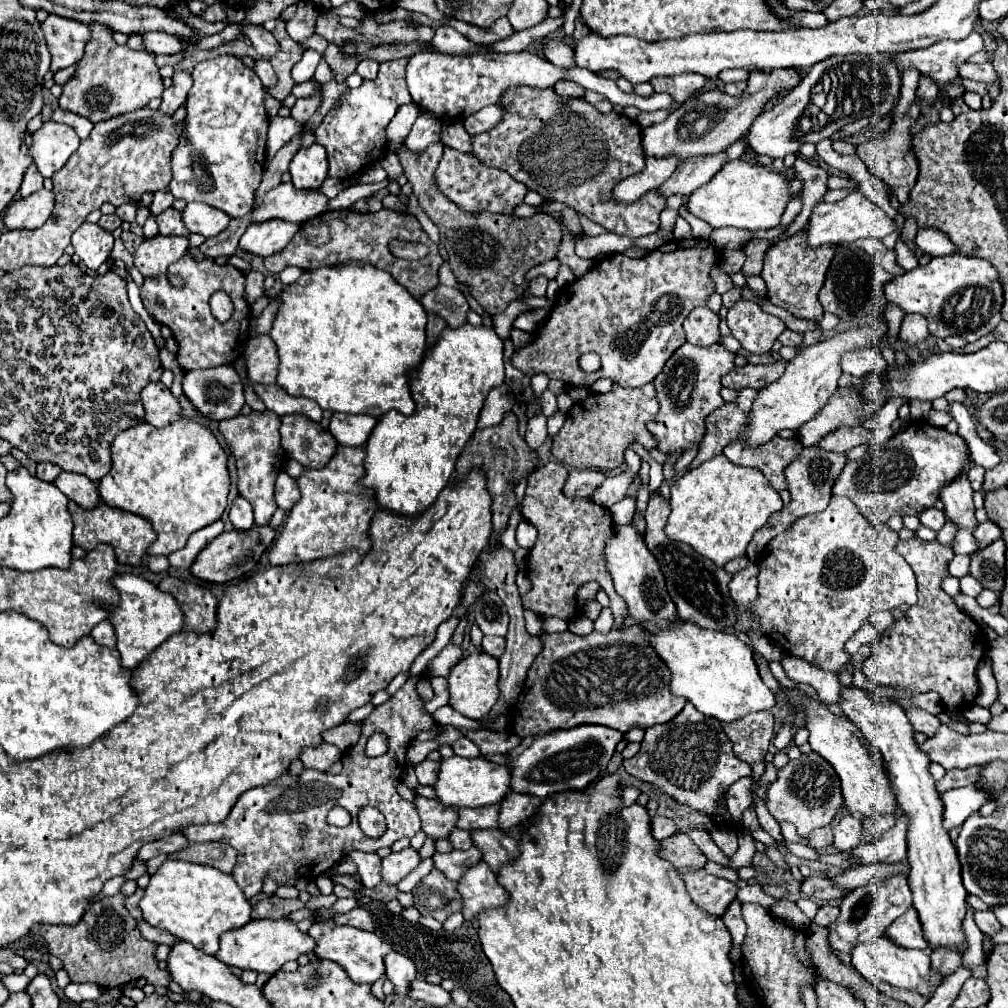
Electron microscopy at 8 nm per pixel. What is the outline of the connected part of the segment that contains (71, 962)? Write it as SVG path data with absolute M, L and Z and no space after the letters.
M122 894L90 904L80 924L42 924L40 936L46 940L50 954L64 962L64 968L72 982L94 982L104 988L120 988L136 978L146 978L146 982L152 986L168 987L170 984L170 974L158 970L158 964L154 960L156 944L142 938L140 930L136 928L136 920L124 908Z

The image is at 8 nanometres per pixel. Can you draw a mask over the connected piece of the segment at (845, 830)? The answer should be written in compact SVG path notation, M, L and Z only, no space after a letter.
M844 816L840 822L832 828L834 846L839 851L847 851L859 845L862 839L862 822L854 816Z

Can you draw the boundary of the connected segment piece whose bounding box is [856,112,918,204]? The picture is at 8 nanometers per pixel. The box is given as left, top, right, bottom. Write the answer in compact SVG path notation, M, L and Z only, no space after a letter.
M900 112L892 114L892 120L894 120L894 124L892 124L892 128L890 128L890 132L886 134L884 140L860 144L856 154L860 156L860 160L868 166L868 170L872 174L876 174L880 180L884 180L896 192L898 202L904 204L908 200L908 194L910 194L912 186L916 184L916 178L918 178L918 160L914 156L912 144L910 144L910 128L912 128L914 120L902 116Z

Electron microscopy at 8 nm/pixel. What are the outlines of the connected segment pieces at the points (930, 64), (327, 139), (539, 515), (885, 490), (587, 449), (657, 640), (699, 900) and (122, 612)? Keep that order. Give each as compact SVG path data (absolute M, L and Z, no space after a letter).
M972 32L968 38L958 42L942 40L932 48L896 54L894 60L900 72L904 72L908 66L914 66L920 70L920 74L930 76L938 84L946 86L948 82L954 82L958 78L956 68L960 68L960 64L964 64L972 54L980 52L982 48L984 48L982 36L978 32Z
M404 58L380 64L378 76L374 80L364 80L356 90L348 88L314 130L314 142L326 148L332 178L350 178L368 168L368 164L380 162L380 158L386 154L386 126L402 104L412 102L404 80L406 64L408 60Z
M548 462L540 468L536 468L536 472L532 472L530 480L528 480L528 488L526 488L526 496L522 502L522 516L538 530L538 538L534 542L534 546L528 552L526 558L526 570L528 570L528 578L530 578L530 592L522 596L522 604L526 610L532 610L536 616L556 616L556 618L576 618L578 616L578 608L576 608L576 590L590 580L600 580L596 576L608 576L606 566L604 566L604 540L612 534L612 516L606 508L592 504L588 498L566 498L562 494L562 486L568 478L568 468L560 462Z
M922 420L914 422L904 432L894 434L888 442L872 446L860 460L846 462L842 474L832 486L832 494L850 498L870 522L886 522L894 514L916 516L934 506L940 488L954 480L968 460L966 442L958 434L934 428Z
M614 384L606 394L590 394L568 410L564 426L552 436L552 454L566 466L578 470L598 468L602 472L612 472L624 464L624 450L634 442L642 444L646 450L656 448L646 424L656 416L658 408L654 384L644 384L640 388L622 388Z
M680 620L680 626L662 626L658 634L650 634L648 644L664 660L666 668L672 674L670 692L674 696L682 696L688 702L692 702L694 708L698 712L702 712L704 716L716 718L720 722L732 722L732 720L738 720L750 712L770 710L776 704L776 696L772 694L770 688L764 686L764 682L758 674L758 668L752 660L752 650L736 634L706 630L706 628L700 628L692 620Z
M680 868L678 872L684 878L686 890L692 896L692 900L704 912L708 912L712 916L722 916L738 892L738 888L732 882L712 876L712 874L706 874L704 870Z
M116 574L112 578L112 586L118 590L120 602L116 606L108 602L100 602L100 606L108 612L108 620L116 628L116 640L118 640L116 650L120 652L124 668L134 670L164 640L168 640L174 632L182 630L184 614L180 612L180 606L176 604L176 600L172 600L170 594L160 592L154 584L134 574Z

